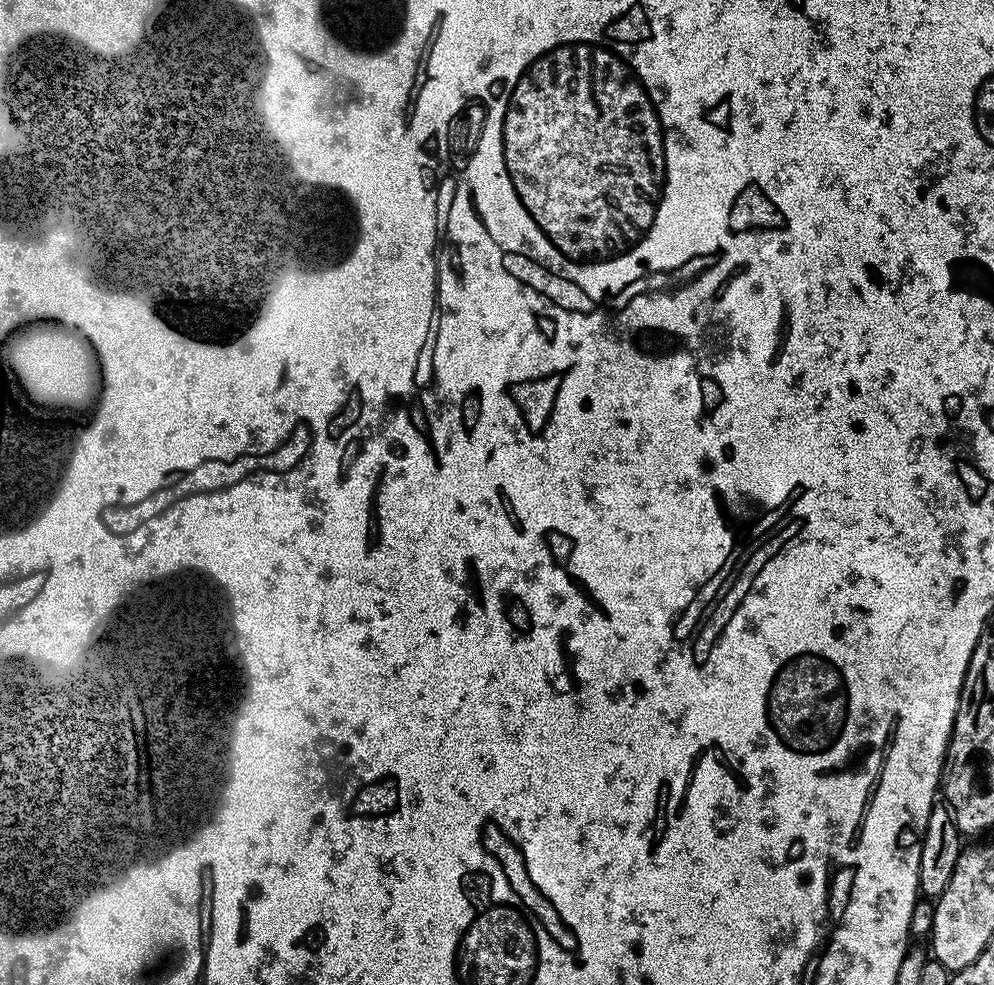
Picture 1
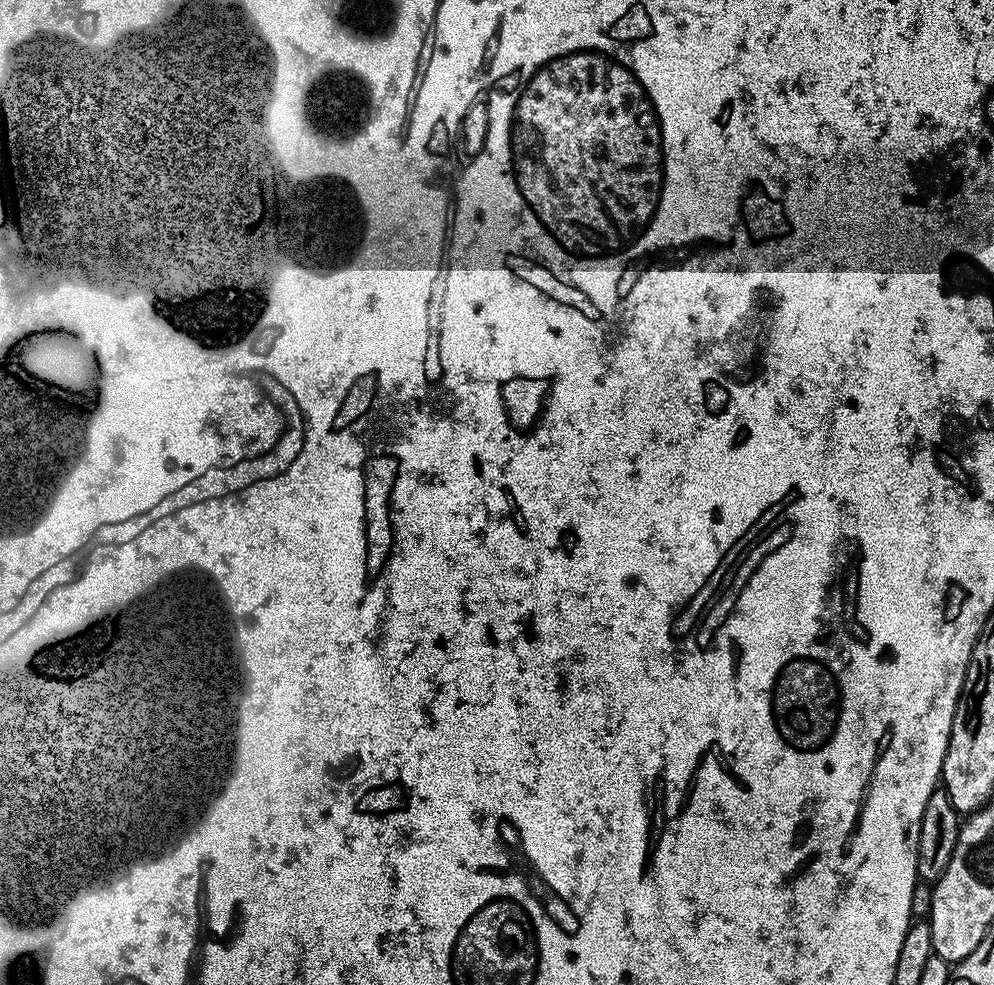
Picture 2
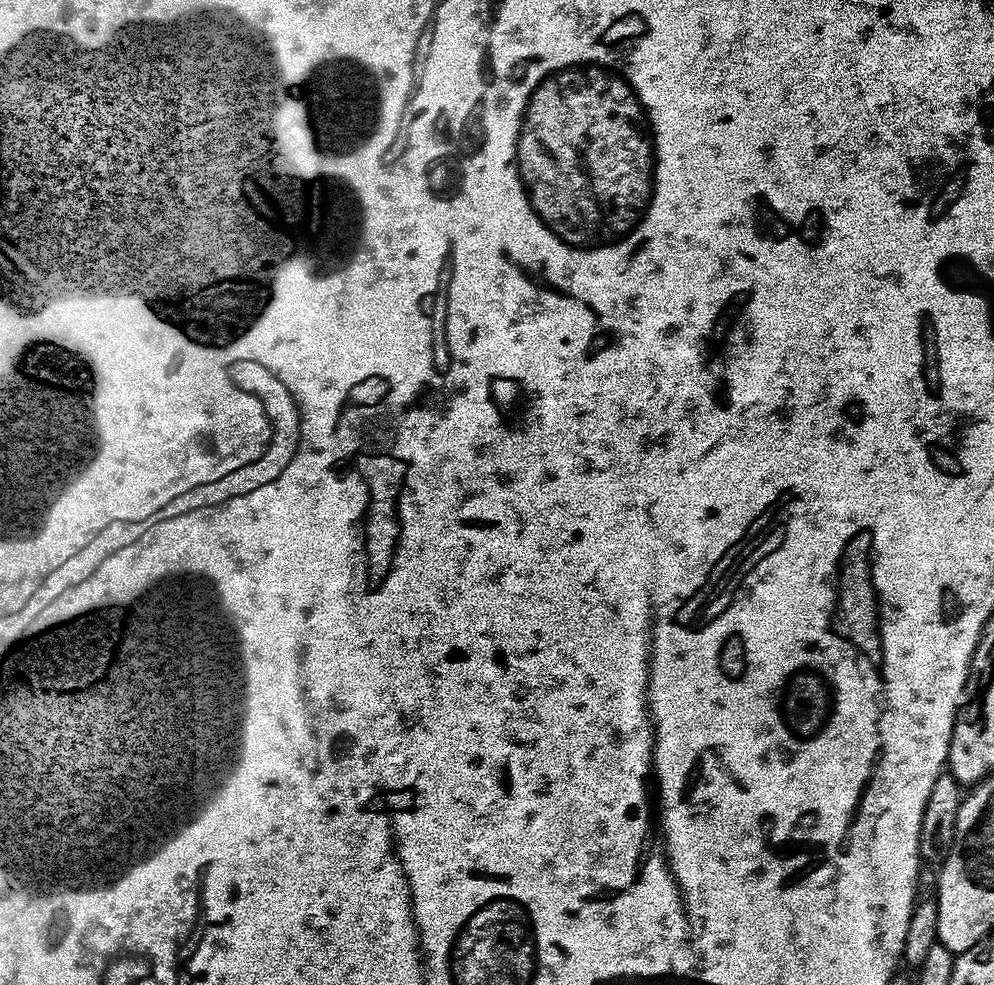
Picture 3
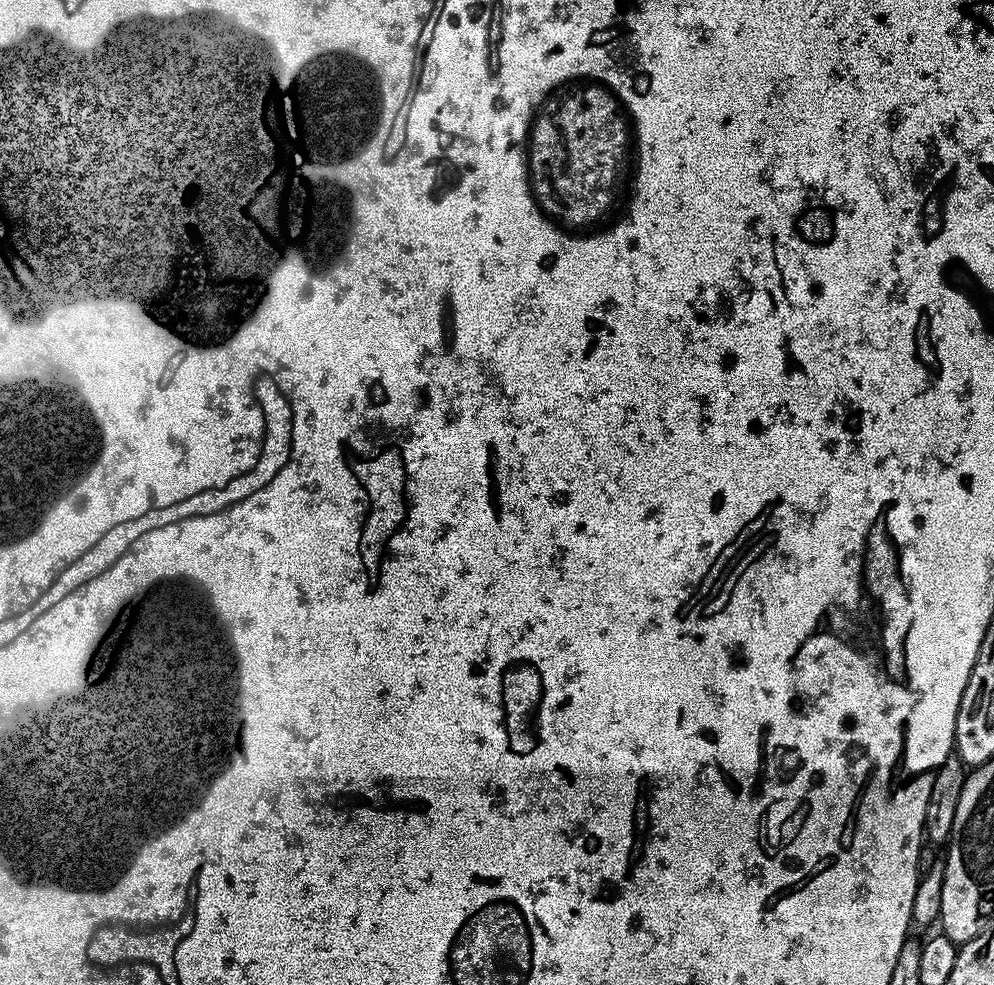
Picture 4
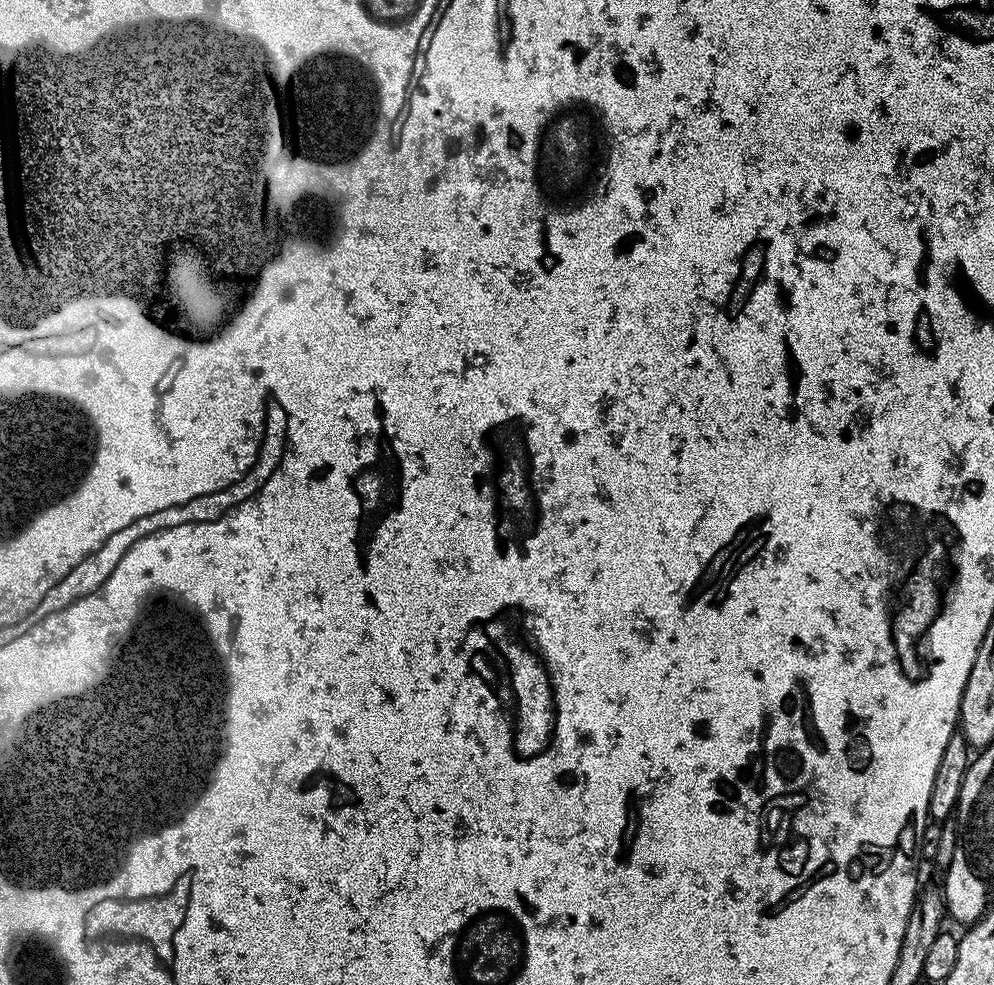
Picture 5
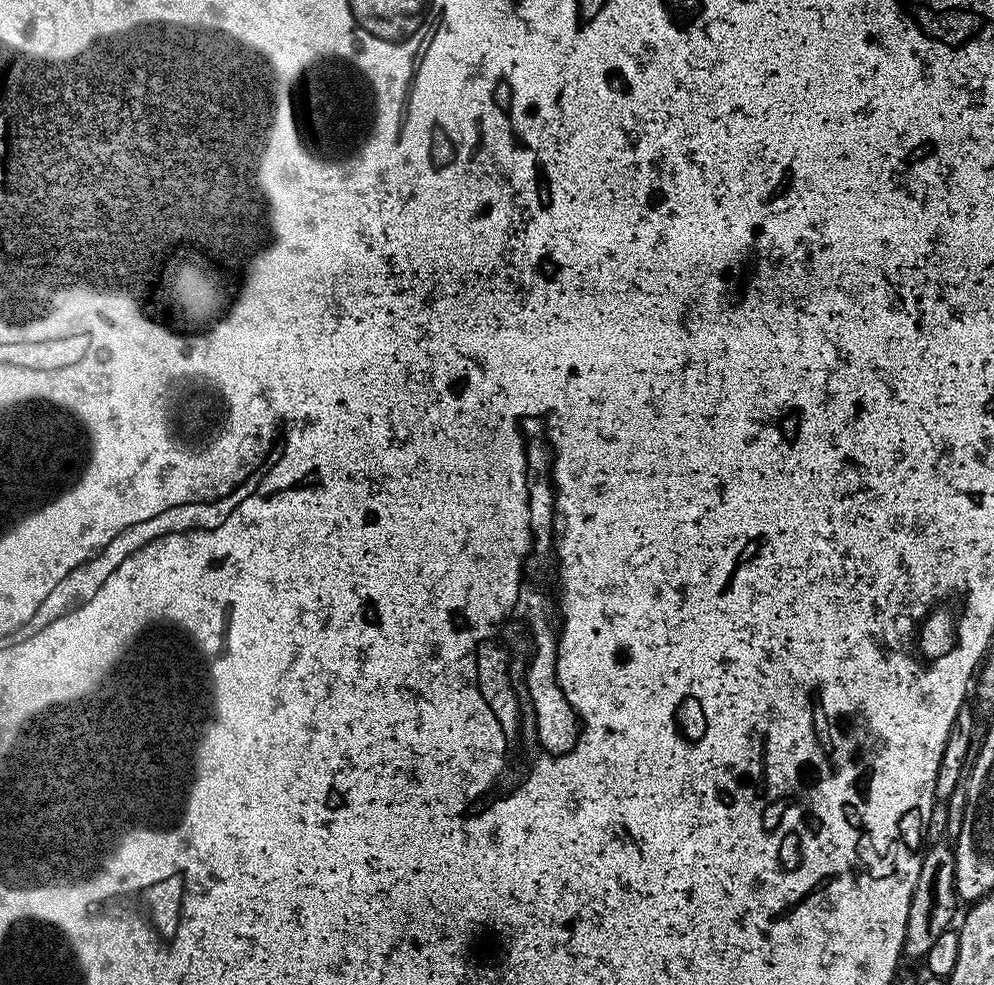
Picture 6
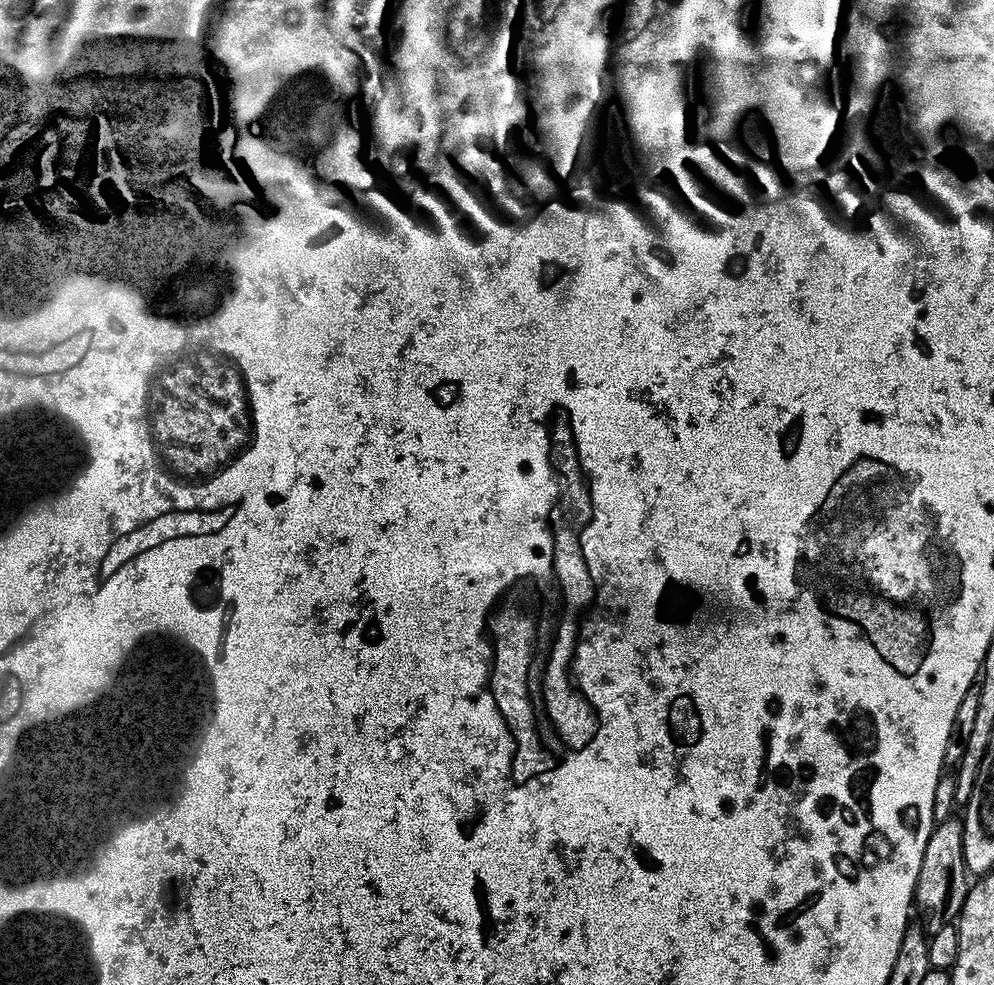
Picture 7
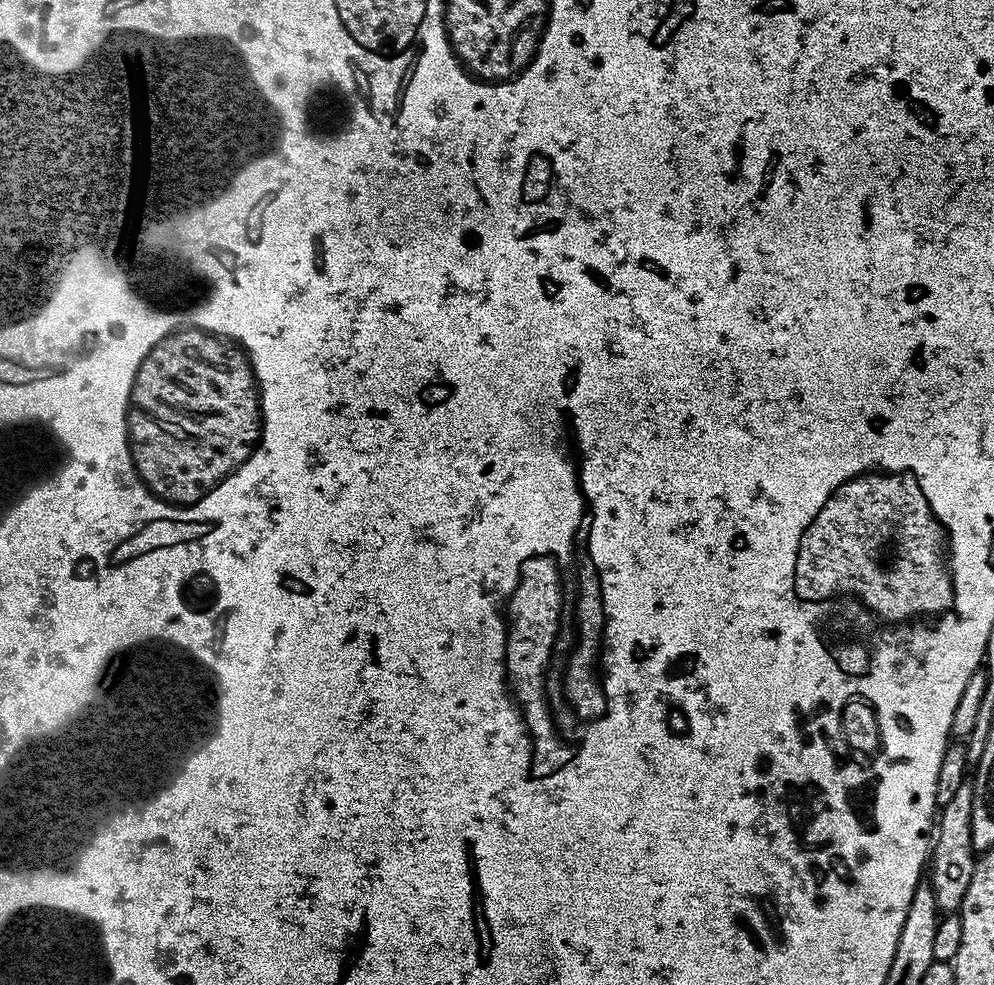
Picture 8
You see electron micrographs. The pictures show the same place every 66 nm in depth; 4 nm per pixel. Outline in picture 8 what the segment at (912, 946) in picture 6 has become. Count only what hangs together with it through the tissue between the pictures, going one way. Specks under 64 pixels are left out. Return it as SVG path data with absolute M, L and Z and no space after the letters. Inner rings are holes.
M966 782L958 786L958 791L954 793L954 799L951 802L942 805L934 824L934 839L930 844L930 863L926 868L926 880L932 885L936 904L944 914L952 914L959 909L962 898L966 898L970 878L974 878L978 853L976 847L972 845L970 814L973 810L972 785Z

